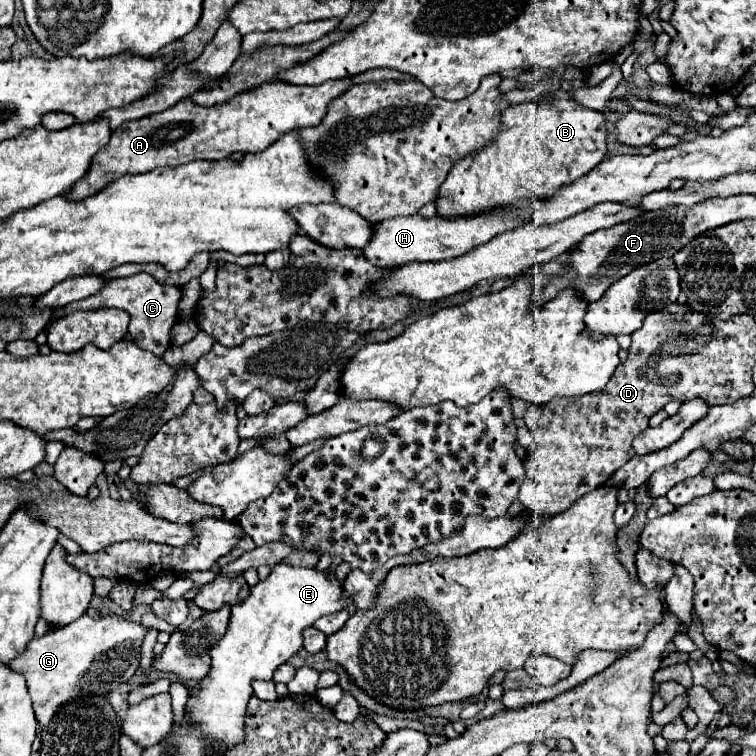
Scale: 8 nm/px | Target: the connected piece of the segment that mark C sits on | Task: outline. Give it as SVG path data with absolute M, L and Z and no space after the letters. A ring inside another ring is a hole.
M138 273L138 275L132 275L132 277L112 279L100 293L96 293L92 297L86 297L82 301L66 305L62 311L56 313L56 317L62 317L62 315L72 313L76 309L84 309L84 311L96 309L96 307L118 307L118 309L124 309L132 317L130 319L132 341L140 349L152 351L154 355L162 357L166 353L166 349L170 349L170 333L172 333L172 327L178 321L178 301L180 301L180 297L182 297L180 287L164 285L164 283L158 283L148 273Z

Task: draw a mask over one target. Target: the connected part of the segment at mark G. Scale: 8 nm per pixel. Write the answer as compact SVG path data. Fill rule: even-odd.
M82 615L76 623L48 631L44 637L34 637L24 655L10 661L10 667L24 673L32 695L36 719L46 727L58 707L80 695L108 695L120 683L128 681L140 665L142 643L148 627L134 621L130 615Z

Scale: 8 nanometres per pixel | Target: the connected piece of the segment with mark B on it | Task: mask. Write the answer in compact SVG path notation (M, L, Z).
M562 89L550 91L542 101L532 99L532 101L508 105L508 109L502 111L500 123L502 125L494 141L466 155L450 169L436 199L440 217L472 215L478 211L488 211L492 207L516 203L522 197L530 197L532 201L538 201L540 197L552 197L562 185L582 177L582 171L594 169L596 163L600 163L606 157L606 139L608 139L606 115L602 111L594 111L578 105L570 97L570 91L562 91Z

